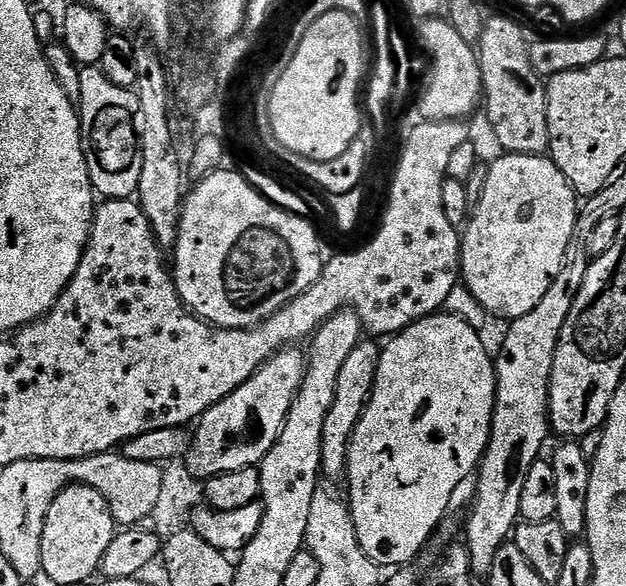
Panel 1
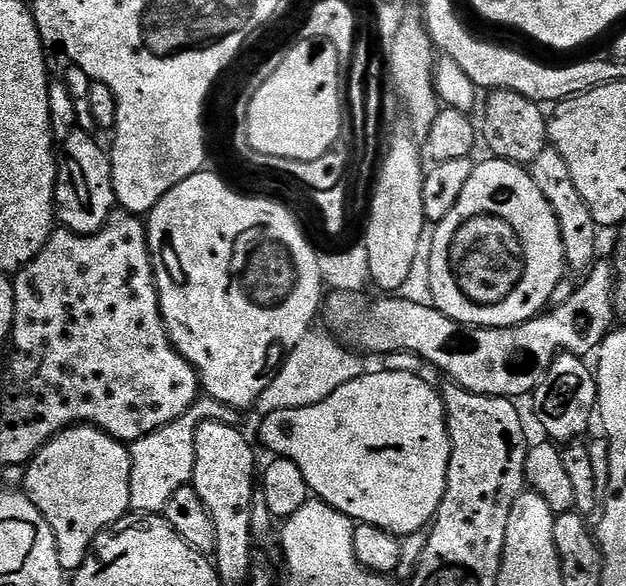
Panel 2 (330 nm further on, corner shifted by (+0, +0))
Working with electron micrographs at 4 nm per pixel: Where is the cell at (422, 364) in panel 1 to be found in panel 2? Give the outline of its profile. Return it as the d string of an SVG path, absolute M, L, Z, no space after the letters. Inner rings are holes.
M365 371L363 376L354 378L354 382L346 382L346 386L338 386L330 398L318 402L314 406L302 406L294 410L274 410L274 414L263 417L260 424L260 440L272 451L273 457L289 460L302 470L302 478L306 478L306 486L309 493L315 499L334 506L342 514L346 514L356 524L369 524L378 526L382 530L392 533L397 538L412 536L415 532L423 533L436 518L436 511L446 494L446 482L448 481L448 467L450 466L450 434L448 433L448 412L444 408L444 397L436 392L424 381L420 374L402 374L401 372Z

